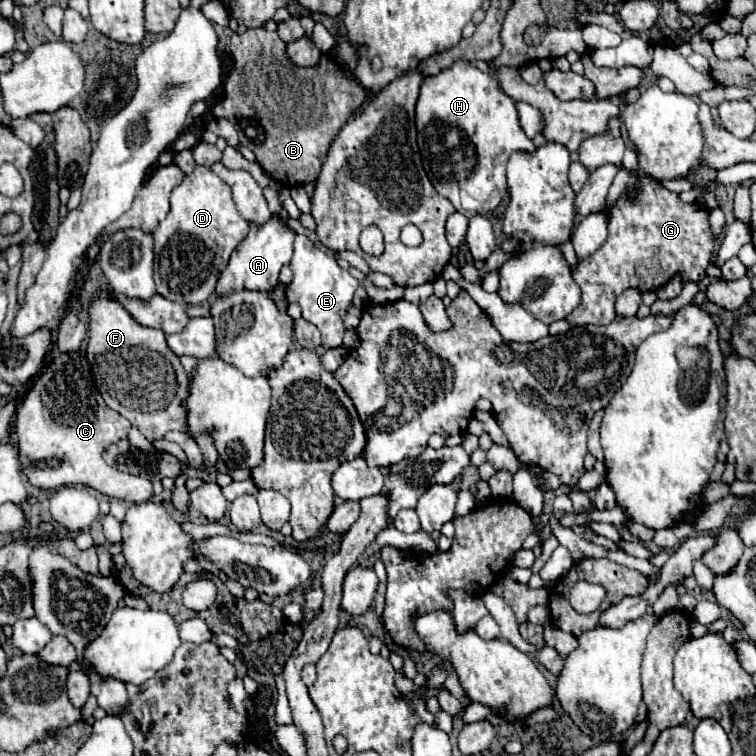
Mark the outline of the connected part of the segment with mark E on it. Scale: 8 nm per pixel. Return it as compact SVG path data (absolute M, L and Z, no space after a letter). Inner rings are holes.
M305 234L295 236L291 270L293 270L293 282L287 286L287 300L297 302L303 310L303 318L319 328L323 348L341 346L345 334L343 318L351 308L351 300L359 282L347 270L343 270L333 256L321 252Z

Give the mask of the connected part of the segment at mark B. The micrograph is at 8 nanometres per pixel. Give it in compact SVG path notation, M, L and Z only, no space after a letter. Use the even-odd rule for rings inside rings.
M251 28L243 34L235 32L231 36L231 54L234 68L225 82L225 100L215 106L213 114L233 122L239 132L239 142L255 154L259 166L275 182L281 182L283 186L313 182L321 170L321 156L327 152L331 140L349 116L365 102L365 90L351 80L329 54L323 54L321 62L313 67L295 66L287 54L287 44L277 36L277 32L265 28Z

